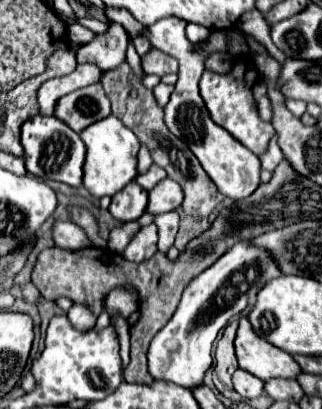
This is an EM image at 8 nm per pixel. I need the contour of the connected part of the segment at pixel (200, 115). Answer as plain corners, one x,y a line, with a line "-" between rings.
164,18
164,20
156,22
154,26
144,28
144,36
152,42
154,48
160,48
162,52
180,60
176,90
172,92
170,102
164,108
166,126
172,130
174,136
178,136
182,142
188,144
188,148
196,154
196,158
200,160
200,164
206,170
206,174
210,176
210,180
218,186
218,190
224,196
228,196
232,200
244,200
260,186
260,158
256,154
252,154
248,148
244,148
244,144
240,144
232,134
228,134
224,128
220,128
218,124
212,122
212,118
204,106
204,100
200,96
200,90
198,90
198,82
204,72
204,60
212,52
228,52
230,50
228,32
214,30
214,32
210,32
210,36
204,42
190,42
184,30
186,30
186,22
176,20
176,18

